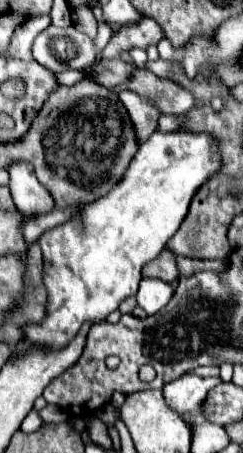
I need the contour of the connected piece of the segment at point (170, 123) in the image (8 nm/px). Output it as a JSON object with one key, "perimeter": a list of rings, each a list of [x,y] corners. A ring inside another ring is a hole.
{"perimeter":[[[170,114],[170,116],[160,116],[158,122],[160,122],[158,130],[162,130],[162,132],[176,132],[176,130],[180,130],[180,126],[182,126],[180,118],[174,116],[174,114]]]}

